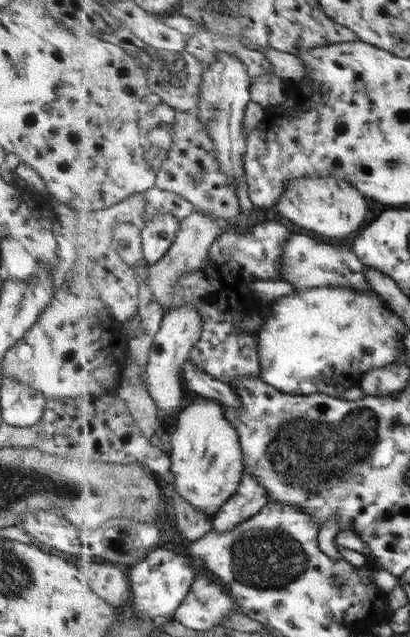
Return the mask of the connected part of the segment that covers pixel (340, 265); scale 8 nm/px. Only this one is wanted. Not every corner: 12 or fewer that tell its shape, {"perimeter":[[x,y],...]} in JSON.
{"perimeter":[[296,234],[281,280],[375,292],[344,244]]}

